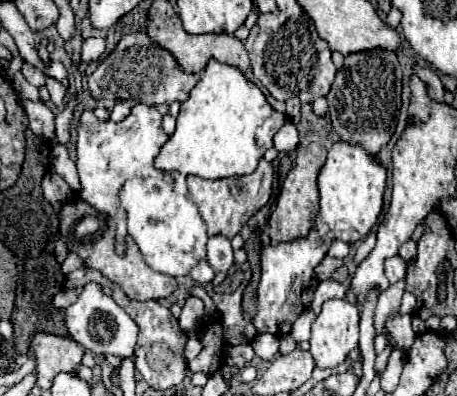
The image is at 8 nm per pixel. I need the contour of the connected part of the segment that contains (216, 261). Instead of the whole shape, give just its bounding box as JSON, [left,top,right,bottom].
[207,234,233,272]

